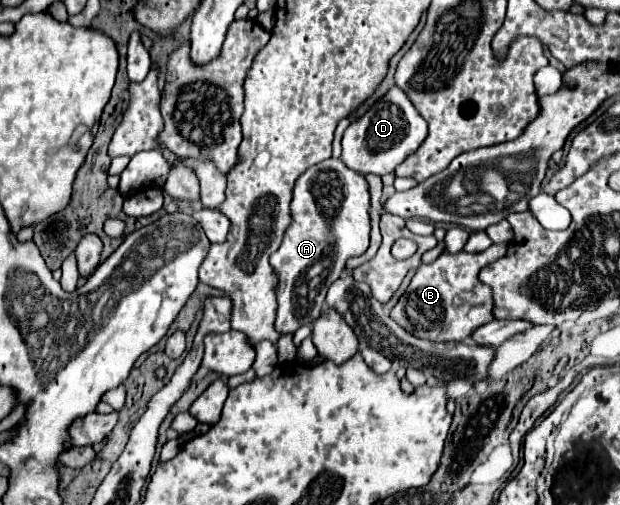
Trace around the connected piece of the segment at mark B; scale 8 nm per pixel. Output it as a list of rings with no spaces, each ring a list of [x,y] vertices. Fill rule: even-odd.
[[[492,244],[481,253],[442,253],[434,263],[420,265],[416,275],[412,277],[406,293],[398,299],[390,317],[408,333],[428,341],[440,343],[458,343],[468,339],[478,327],[486,325],[494,319],[494,299],[492,289],[478,281],[478,271],[482,265],[496,261],[506,255],[508,244]],[[462,291],[472,291],[472,299],[468,303],[460,303],[458,295]]]

